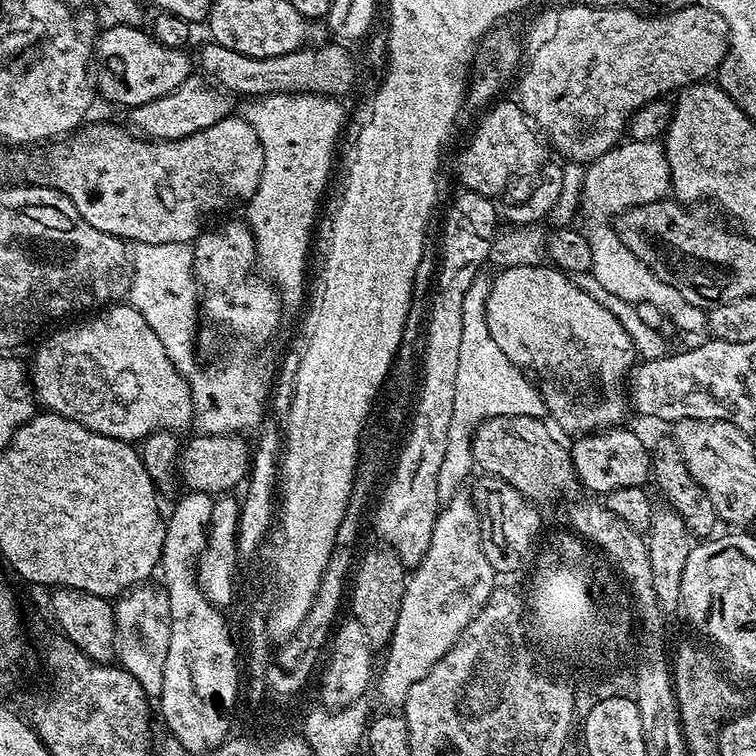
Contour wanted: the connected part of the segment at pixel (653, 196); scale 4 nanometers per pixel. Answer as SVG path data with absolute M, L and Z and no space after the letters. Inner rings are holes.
M629 139L584 168L582 204L588 208L609 208L612 214L616 214L625 208L637 208L639 204L665 199L671 183L672 175L663 143L660 140Z

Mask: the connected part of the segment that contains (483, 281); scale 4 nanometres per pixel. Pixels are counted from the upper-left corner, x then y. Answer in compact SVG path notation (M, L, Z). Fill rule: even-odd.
M481 274L476 277L474 282L470 282L470 290L466 290L466 294L462 298L462 346L458 349L458 374L454 377L454 414L450 418L450 430L448 431L448 441L446 442L446 455L442 457L442 467L438 469L438 498L442 502L447 502L457 495L458 490L464 484L464 479L468 476L468 466L470 467L470 461L472 459L471 452L471 439L470 433L476 427L476 425L482 423L483 420L489 420L492 416L539 416L545 415L546 409L544 406L544 397L537 385L533 383L531 379L521 369L516 367L514 362L510 362L510 358L506 358L506 354L502 354L502 349L494 342L494 338L490 336L490 326L486 326L486 298L490 294L492 289L492 280L487 275Z

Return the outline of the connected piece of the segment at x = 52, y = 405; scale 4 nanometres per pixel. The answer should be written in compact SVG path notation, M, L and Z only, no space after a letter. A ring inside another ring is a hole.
M127 302L113 303L111 306L105 307L103 311L96 315L88 318L93 318L93 320L86 321L84 325L76 324L80 322L72 322L67 326L64 326L69 326L69 328L61 327L59 330L56 330L61 330L61 332L53 331L51 335L47 337L49 340L33 354L32 364L30 360L30 379L32 382L32 391L35 392L37 401L39 401L47 411L56 412L60 416L70 418L74 422L86 426L92 432L97 432L103 436L118 438L119 440L126 440L129 442L143 441L144 437L150 435L151 432L158 431L159 428L181 430L180 428L186 427L187 424L191 425L194 420L194 405L192 402L192 389L189 381L184 381L185 377L170 362L170 358L166 354L162 342L158 342L158 334L154 334L154 330L150 330L146 318L142 318L142 314L138 314L138 310L134 310L131 304Z

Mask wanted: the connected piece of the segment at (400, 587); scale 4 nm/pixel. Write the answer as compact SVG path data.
M385 544L377 545L357 563L352 576L348 608L350 604L351 617L362 626L368 643L374 648L379 648L379 646L382 648L387 645L389 638L393 636L395 626L397 626L408 574L406 566L401 562L400 556L393 547Z

